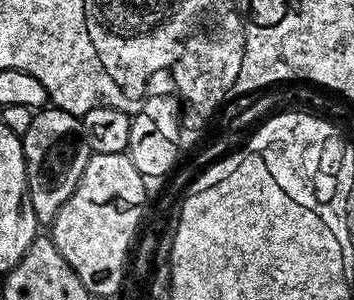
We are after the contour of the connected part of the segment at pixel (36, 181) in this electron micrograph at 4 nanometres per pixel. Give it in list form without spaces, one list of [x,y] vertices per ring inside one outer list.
[[[45,106],[33,115],[30,130],[22,137],[24,165],[28,175],[28,197],[37,221],[50,222],[66,206],[82,178],[89,158],[88,143],[80,125],[81,117],[61,108]]]

